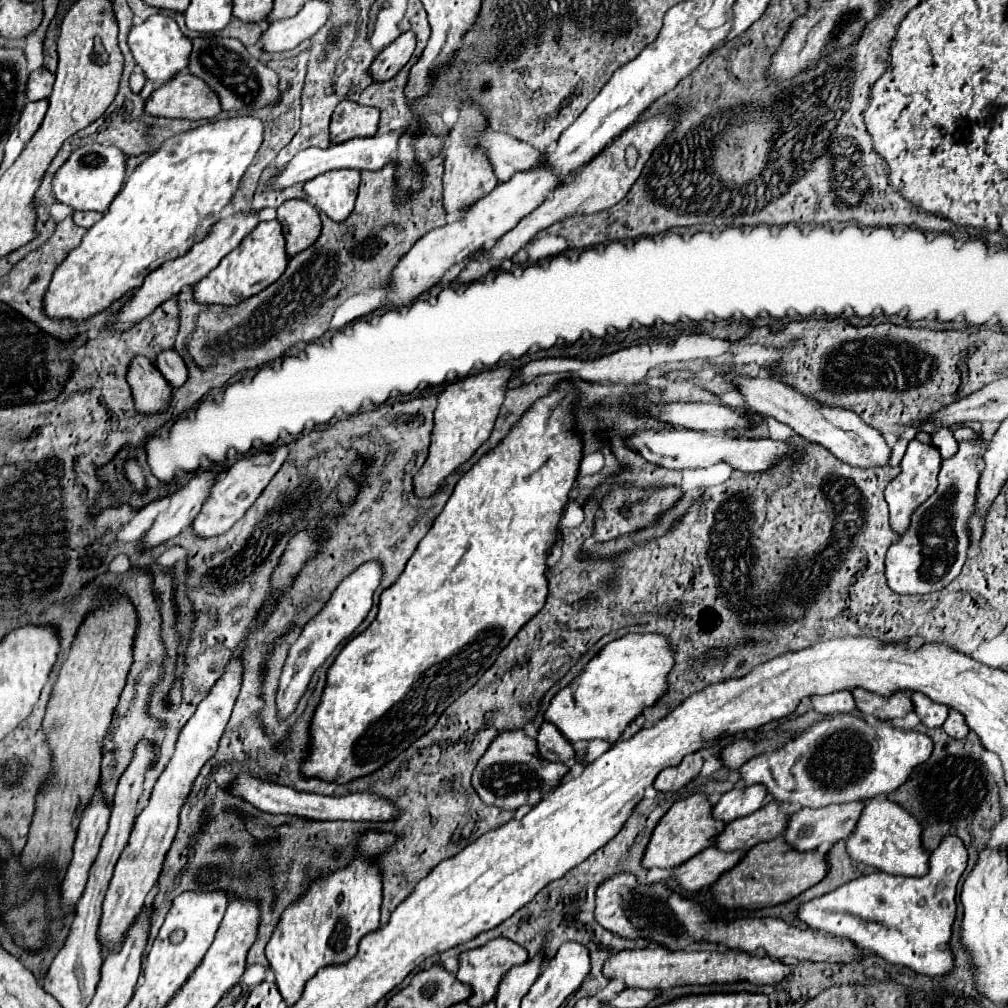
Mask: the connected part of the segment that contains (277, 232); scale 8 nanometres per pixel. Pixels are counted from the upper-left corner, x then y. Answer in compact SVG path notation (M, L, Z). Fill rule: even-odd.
M277 220L261 222L257 228L243 238L243 242L231 250L213 272L209 272L201 282L193 286L193 298L197 304L225 304L235 306L249 296L255 296L259 290L265 290L273 284L287 266L285 254L285 238L281 232L281 224Z

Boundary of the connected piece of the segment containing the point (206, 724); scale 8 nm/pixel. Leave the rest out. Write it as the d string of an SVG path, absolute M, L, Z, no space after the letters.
M235 652L233 660L227 666L227 672L221 676L221 680L209 692L209 696L197 706L197 712L191 716L191 720L181 730L177 744L175 744L175 754L169 760L163 774L159 776L159 780L155 782L149 804L143 808L143 812L139 814L139 818L133 826L131 838L129 838L123 854L119 856L119 862L115 866L115 876L111 878L107 896L103 900L103 914L101 914L101 922L99 922L99 942L107 954L117 952L123 946L127 930L133 926L133 922L143 912L143 908L147 908L149 892L157 884L165 854L171 848L171 842L177 832L179 810L181 810L187 794L191 792L191 784L197 778L199 770L215 754L219 738L229 722L233 704L235 704L239 688L241 688L241 672L243 672L241 654Z

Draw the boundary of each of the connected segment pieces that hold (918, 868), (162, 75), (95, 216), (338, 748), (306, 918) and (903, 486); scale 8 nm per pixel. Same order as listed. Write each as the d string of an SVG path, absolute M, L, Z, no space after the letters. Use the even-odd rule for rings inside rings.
M877 796L865 800L865 810L853 834L847 838L847 852L851 854L853 860L869 864L881 872L893 876L919 878L927 874L927 864L929 864L929 850L923 848L921 834L923 826L917 822L915 816L911 816L907 810L887 800L885 796Z
M155 14L149 16L141 26L133 26L133 30L129 32L129 48L135 56L137 66L141 66L141 70L145 72L145 76L153 82L163 84L171 80L171 76L175 76L177 72L187 68L187 60L191 54L191 40L181 34L175 20L163 14Z
M75 212L75 214L73 214L75 224L81 226L81 228L91 228L91 226L97 224L101 218L103 218L101 212Z
M563 380L559 384L559 390L551 392L547 398L537 400L531 410L527 410L527 416L519 422L519 428L511 432L495 450L485 454L455 486L451 498L447 500L443 512L437 516L433 522L431 530L427 536L419 542L415 554L409 558L403 574L395 584L391 584L387 590L381 594L381 604L379 604L379 614L371 622L371 626L349 640L345 648L339 652L331 668L327 670L327 682L323 688L321 702L317 704L313 718L311 718L311 730L309 730L309 746L307 746L307 756L301 764L301 774L305 778L319 778L325 782L337 782L337 784L347 784L355 778L373 774L387 762L391 762L395 756L399 756L403 750L407 750L417 738L427 734L439 720L439 716L445 712L449 704L453 704L463 692L467 692L487 670L489 666L497 660L499 652L509 644L509 640L521 630L525 622L529 622L545 604L547 598L547 580L545 580L545 568L547 568L547 552L553 542L557 542L557 524L561 518L561 512L565 504L569 502L569 492L577 482L579 474L579 464L581 464L581 440L571 432L573 428L573 410L575 404L575 390L573 386Z
M369 830L369 832L361 834L359 836L359 846L363 850L363 856L359 860L351 862L347 868L337 870L331 876L327 876L327 880L323 880L323 884L311 884L311 890L299 902L291 904L283 912L279 926L277 926L275 934L271 936L267 948L265 948L265 954L267 954L267 960L271 964L271 970L275 972L275 984L277 984L277 988L279 988L279 992L281 992L287 1006L293 1006L301 998L305 982L309 978L313 978L319 968L347 964L357 954L359 940L365 934L371 934L379 928L381 884L379 884L379 868L375 868L373 858L377 854L381 854L387 846L391 846L393 842L395 842L395 836L383 834L383 832Z
M911 440L907 446L907 452L901 460L901 472L897 478L889 482L885 488L885 502L889 504L889 522L891 530L899 536L903 536L911 524L911 514L935 492L937 488L937 474L941 470L943 458L939 456L939 450L935 446L921 444L919 440Z

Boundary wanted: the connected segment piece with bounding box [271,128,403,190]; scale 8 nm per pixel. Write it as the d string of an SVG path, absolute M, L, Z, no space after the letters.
M403 128L397 132L387 132L387 134L377 134L371 138L359 138L359 140L347 140L347 144L331 144L327 150L321 148L307 148L303 152L299 152L291 164L279 172L279 176L273 178L271 186L281 190L293 184L303 184L319 174L325 174L329 170L337 170L337 168L353 168L353 170L379 170L383 168L389 160L395 160L395 152L397 152L397 142L399 136L403 134Z

